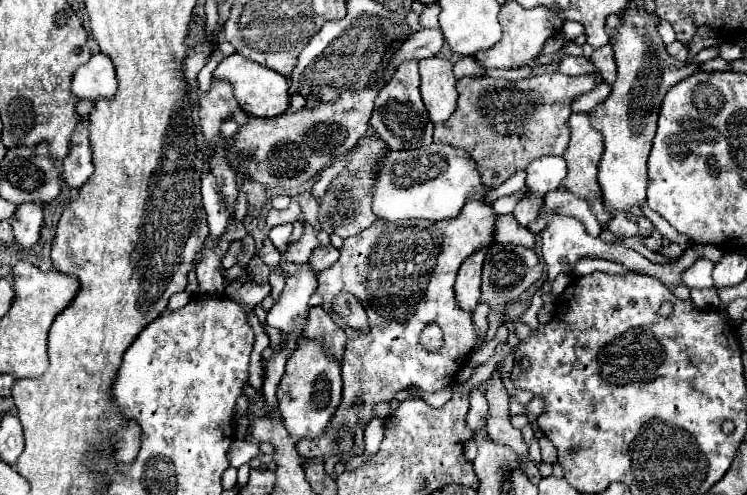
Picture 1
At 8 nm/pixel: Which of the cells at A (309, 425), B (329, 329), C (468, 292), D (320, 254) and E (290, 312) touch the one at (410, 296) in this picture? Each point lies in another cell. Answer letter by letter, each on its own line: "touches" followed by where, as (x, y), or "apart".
A: touches (335, 410)
B: touches (345, 343)
C: touches (456, 277)
D: touches (331, 264)
E: touches (317, 281)

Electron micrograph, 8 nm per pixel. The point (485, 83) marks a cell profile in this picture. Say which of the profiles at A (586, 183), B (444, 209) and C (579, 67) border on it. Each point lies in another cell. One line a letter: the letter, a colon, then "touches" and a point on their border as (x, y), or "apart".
A: touches (569, 134)
B: touches (467, 153)
C: touches (577, 75)

